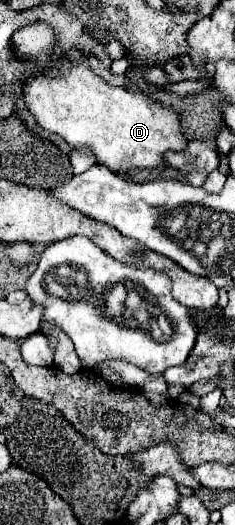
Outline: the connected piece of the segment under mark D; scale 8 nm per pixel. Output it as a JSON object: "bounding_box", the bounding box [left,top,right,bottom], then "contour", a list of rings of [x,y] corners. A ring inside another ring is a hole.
{"bounding_box":[23,63,187,171],"contour":[[[73,63],[69,73],[55,79],[49,75],[27,79],[23,101],[43,129],[57,133],[71,147],[93,147],[97,163],[113,171],[159,167],[165,165],[161,155],[167,149],[181,151],[187,147],[177,113],[149,99],[145,93],[107,85],[87,63]]]}

